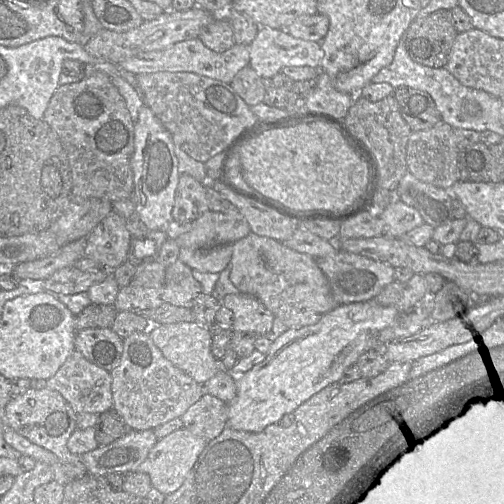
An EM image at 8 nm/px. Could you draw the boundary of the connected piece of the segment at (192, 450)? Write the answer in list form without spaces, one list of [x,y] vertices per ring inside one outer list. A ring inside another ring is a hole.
[[[180,428],[159,439],[136,471],[149,476],[152,488],[163,495],[169,495],[181,486],[206,443],[205,439],[185,428]]]

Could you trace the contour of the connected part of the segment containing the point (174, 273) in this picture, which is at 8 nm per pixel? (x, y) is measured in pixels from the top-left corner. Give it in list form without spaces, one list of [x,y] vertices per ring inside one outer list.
[[[180,260],[166,267],[163,302],[191,309],[194,299],[200,293],[202,286],[193,277],[190,267]]]

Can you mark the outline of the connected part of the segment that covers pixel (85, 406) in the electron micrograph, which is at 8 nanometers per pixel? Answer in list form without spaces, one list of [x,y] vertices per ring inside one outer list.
[[[76,350],[66,359],[56,374],[46,382],[46,387],[60,393],[75,413],[101,414],[113,409],[111,373],[89,362]]]

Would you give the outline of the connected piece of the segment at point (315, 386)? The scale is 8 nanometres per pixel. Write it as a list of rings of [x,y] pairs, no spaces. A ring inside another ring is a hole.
[[[374,300],[338,305],[315,324],[287,329],[271,342],[266,358],[249,371],[234,378],[236,397],[227,404],[227,426],[241,431],[260,432],[294,410],[326,386],[340,380],[343,372],[354,365],[365,352],[378,348],[378,334],[402,316],[393,306],[382,306]]]

